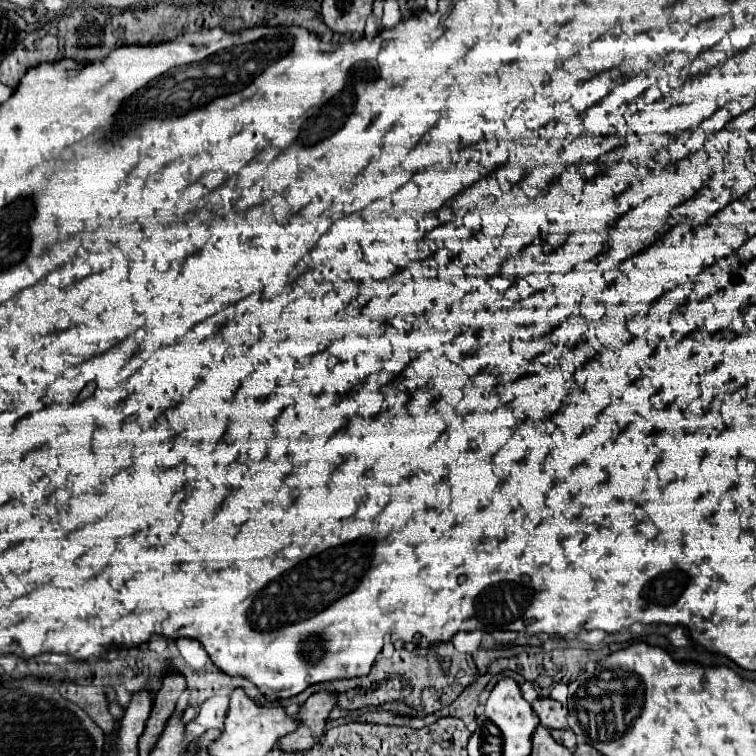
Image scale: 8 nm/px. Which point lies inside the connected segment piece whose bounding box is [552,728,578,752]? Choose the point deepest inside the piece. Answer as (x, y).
(567, 737)

